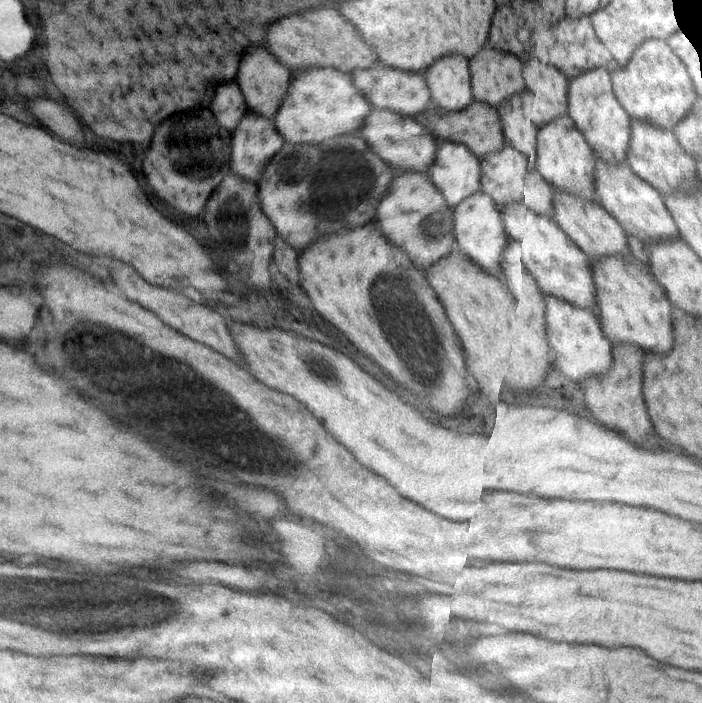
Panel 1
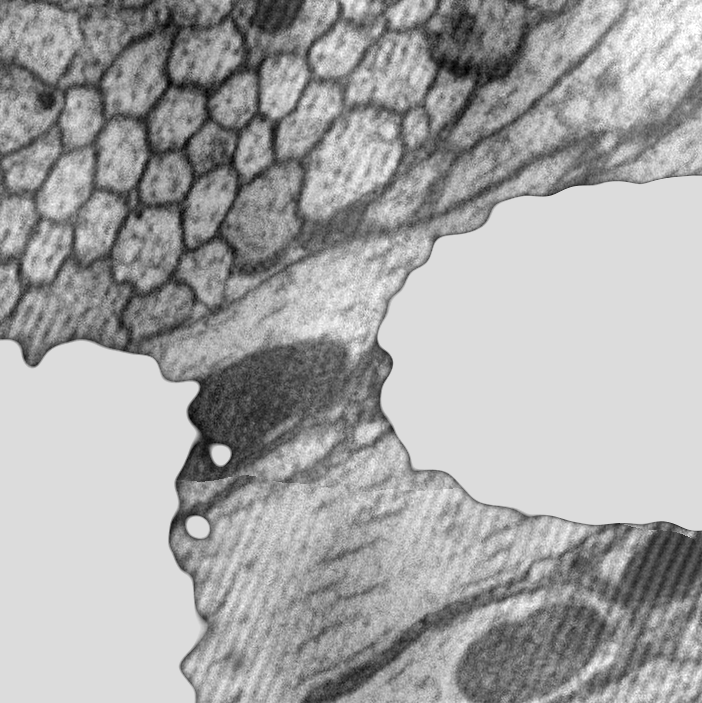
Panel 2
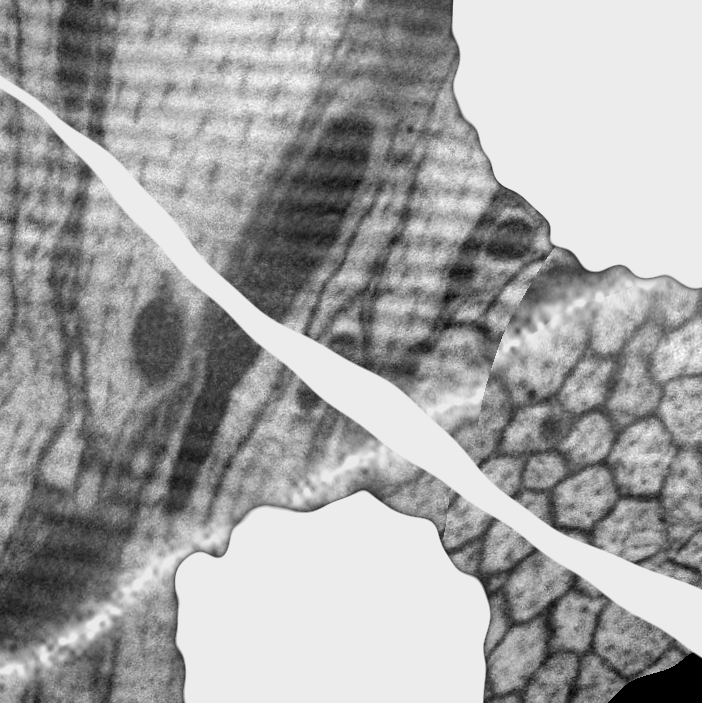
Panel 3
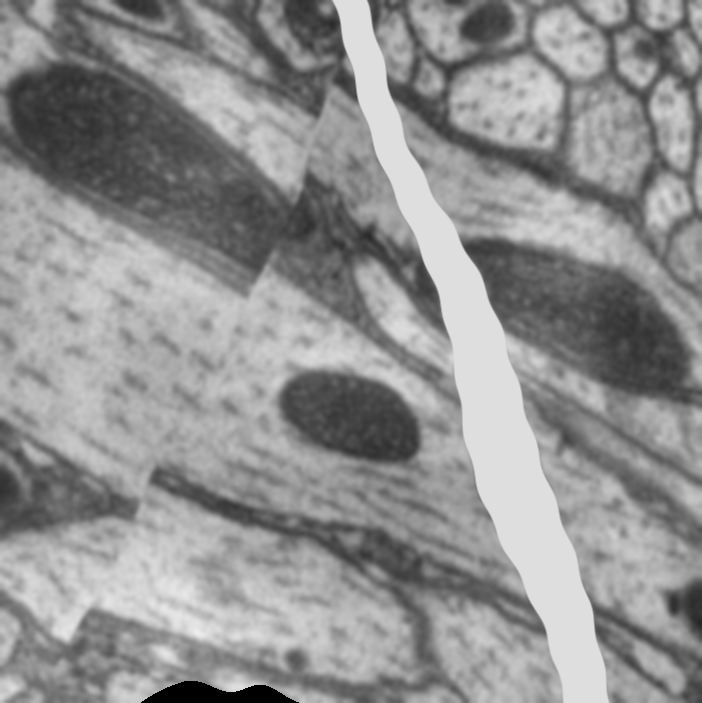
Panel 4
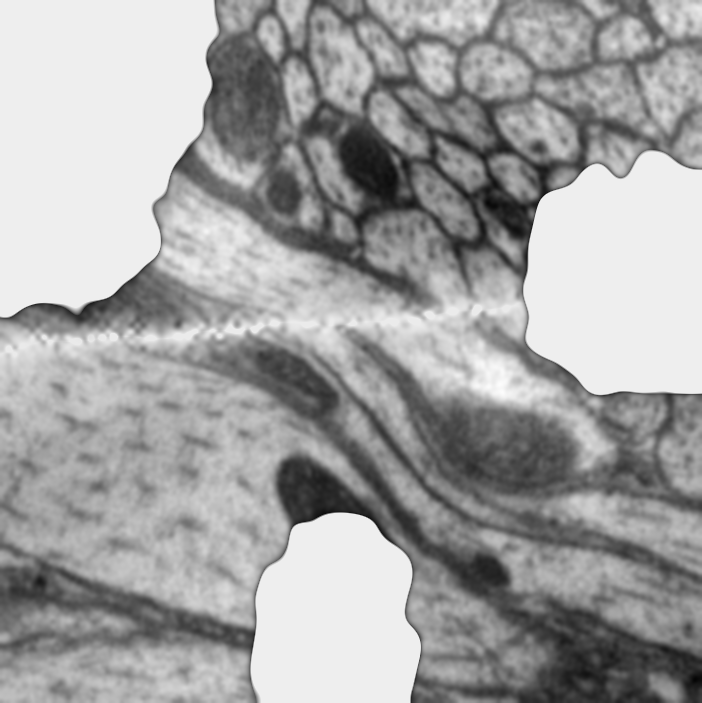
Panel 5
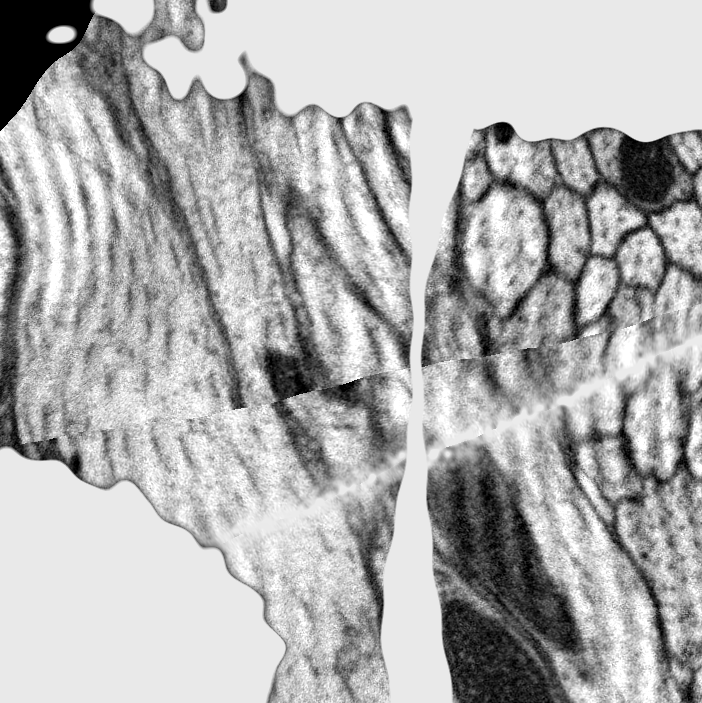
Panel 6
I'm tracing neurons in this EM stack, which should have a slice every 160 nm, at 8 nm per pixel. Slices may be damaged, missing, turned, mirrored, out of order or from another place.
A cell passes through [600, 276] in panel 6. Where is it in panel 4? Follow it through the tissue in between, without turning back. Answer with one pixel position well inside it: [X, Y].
[638, 59]

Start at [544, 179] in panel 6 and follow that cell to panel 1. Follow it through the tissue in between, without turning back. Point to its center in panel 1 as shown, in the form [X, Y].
[322, 192]

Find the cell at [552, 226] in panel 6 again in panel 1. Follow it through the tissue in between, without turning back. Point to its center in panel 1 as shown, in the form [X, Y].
[414, 215]

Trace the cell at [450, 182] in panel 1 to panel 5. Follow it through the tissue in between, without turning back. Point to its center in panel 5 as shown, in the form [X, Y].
[463, 166]

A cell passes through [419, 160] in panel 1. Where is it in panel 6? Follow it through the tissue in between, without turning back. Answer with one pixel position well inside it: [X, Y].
[572, 152]

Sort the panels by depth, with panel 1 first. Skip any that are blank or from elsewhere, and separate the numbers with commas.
1, 3, 5, 4, 2, 6

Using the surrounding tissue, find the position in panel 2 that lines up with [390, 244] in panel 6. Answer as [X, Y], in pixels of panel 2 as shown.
[417, 188]

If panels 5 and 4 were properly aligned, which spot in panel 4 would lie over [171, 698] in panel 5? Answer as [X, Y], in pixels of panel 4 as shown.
[158, 558]

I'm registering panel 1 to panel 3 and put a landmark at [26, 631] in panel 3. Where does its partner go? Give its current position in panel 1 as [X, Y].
[529, 627]

